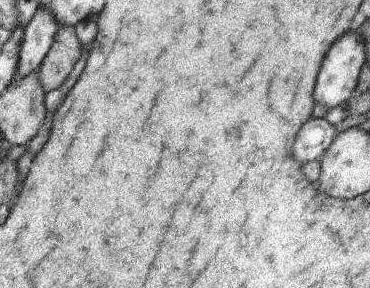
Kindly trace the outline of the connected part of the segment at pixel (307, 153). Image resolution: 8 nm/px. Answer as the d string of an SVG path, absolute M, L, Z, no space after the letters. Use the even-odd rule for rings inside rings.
M309 118L309 121L301 127L293 143L295 159L301 165L305 162L319 160L336 135L335 126L325 118Z

